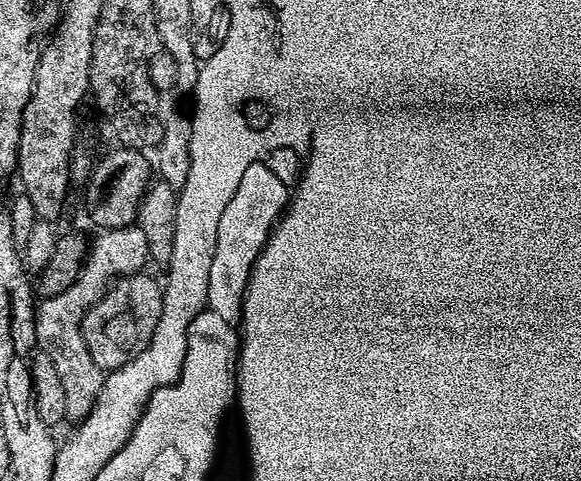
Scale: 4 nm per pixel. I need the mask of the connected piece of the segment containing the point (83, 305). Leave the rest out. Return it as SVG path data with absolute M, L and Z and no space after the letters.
M138 226L112 229L108 228L97 233L95 240L88 244L86 262L82 265L82 273L64 290L55 296L45 297L37 305L34 321L36 322L37 347L52 358L56 366L57 376L65 391L67 421L81 422L94 409L98 395L102 389L104 369L92 362L92 354L88 354L88 346L84 346L82 337L82 319L88 309L99 298L110 291L114 281L133 277L150 260L148 241L144 230Z

